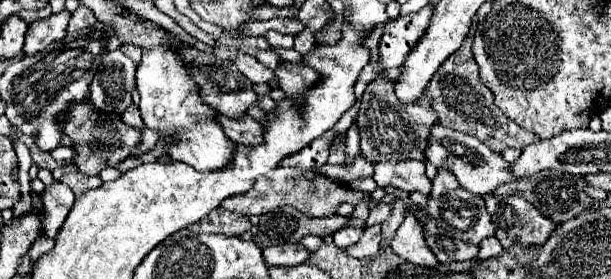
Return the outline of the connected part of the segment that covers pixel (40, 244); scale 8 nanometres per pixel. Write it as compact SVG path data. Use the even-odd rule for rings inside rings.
M42 234L42 236L36 238L36 242L30 246L28 254L30 254L30 258L34 258L34 262L36 262L36 260L38 260L42 254L46 254L50 248L52 248L52 238L46 238L46 236Z

